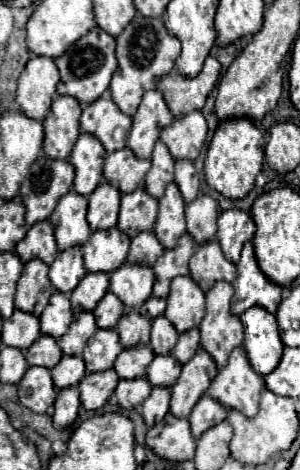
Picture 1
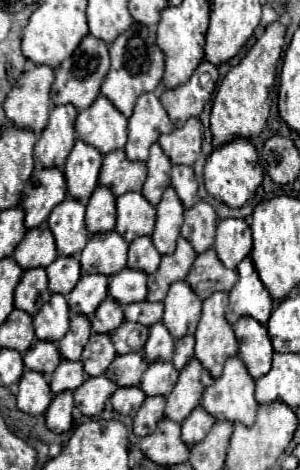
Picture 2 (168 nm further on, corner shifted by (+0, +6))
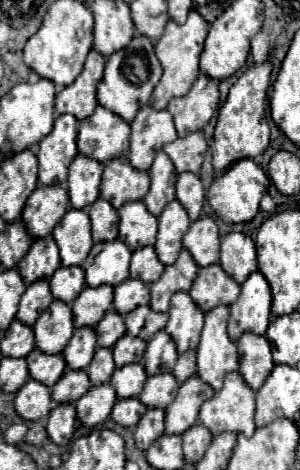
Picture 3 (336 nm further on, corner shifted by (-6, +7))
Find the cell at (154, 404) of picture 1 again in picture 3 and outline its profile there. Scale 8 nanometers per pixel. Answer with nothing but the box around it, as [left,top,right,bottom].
[134,409,164,451]

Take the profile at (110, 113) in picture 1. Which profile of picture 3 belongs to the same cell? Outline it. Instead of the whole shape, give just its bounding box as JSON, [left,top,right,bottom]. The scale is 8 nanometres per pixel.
[78,105,130,163]

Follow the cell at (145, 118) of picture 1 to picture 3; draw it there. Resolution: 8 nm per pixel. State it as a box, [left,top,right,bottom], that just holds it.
[130,105,176,171]

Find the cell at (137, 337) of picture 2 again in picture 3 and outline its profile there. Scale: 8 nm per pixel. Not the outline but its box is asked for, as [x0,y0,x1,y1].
[114,335,146,367]

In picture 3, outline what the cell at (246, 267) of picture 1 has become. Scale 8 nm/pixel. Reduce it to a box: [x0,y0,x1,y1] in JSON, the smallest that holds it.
[228,271,272,341]

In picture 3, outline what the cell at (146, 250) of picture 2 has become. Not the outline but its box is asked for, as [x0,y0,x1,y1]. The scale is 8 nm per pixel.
[130,247,164,283]

